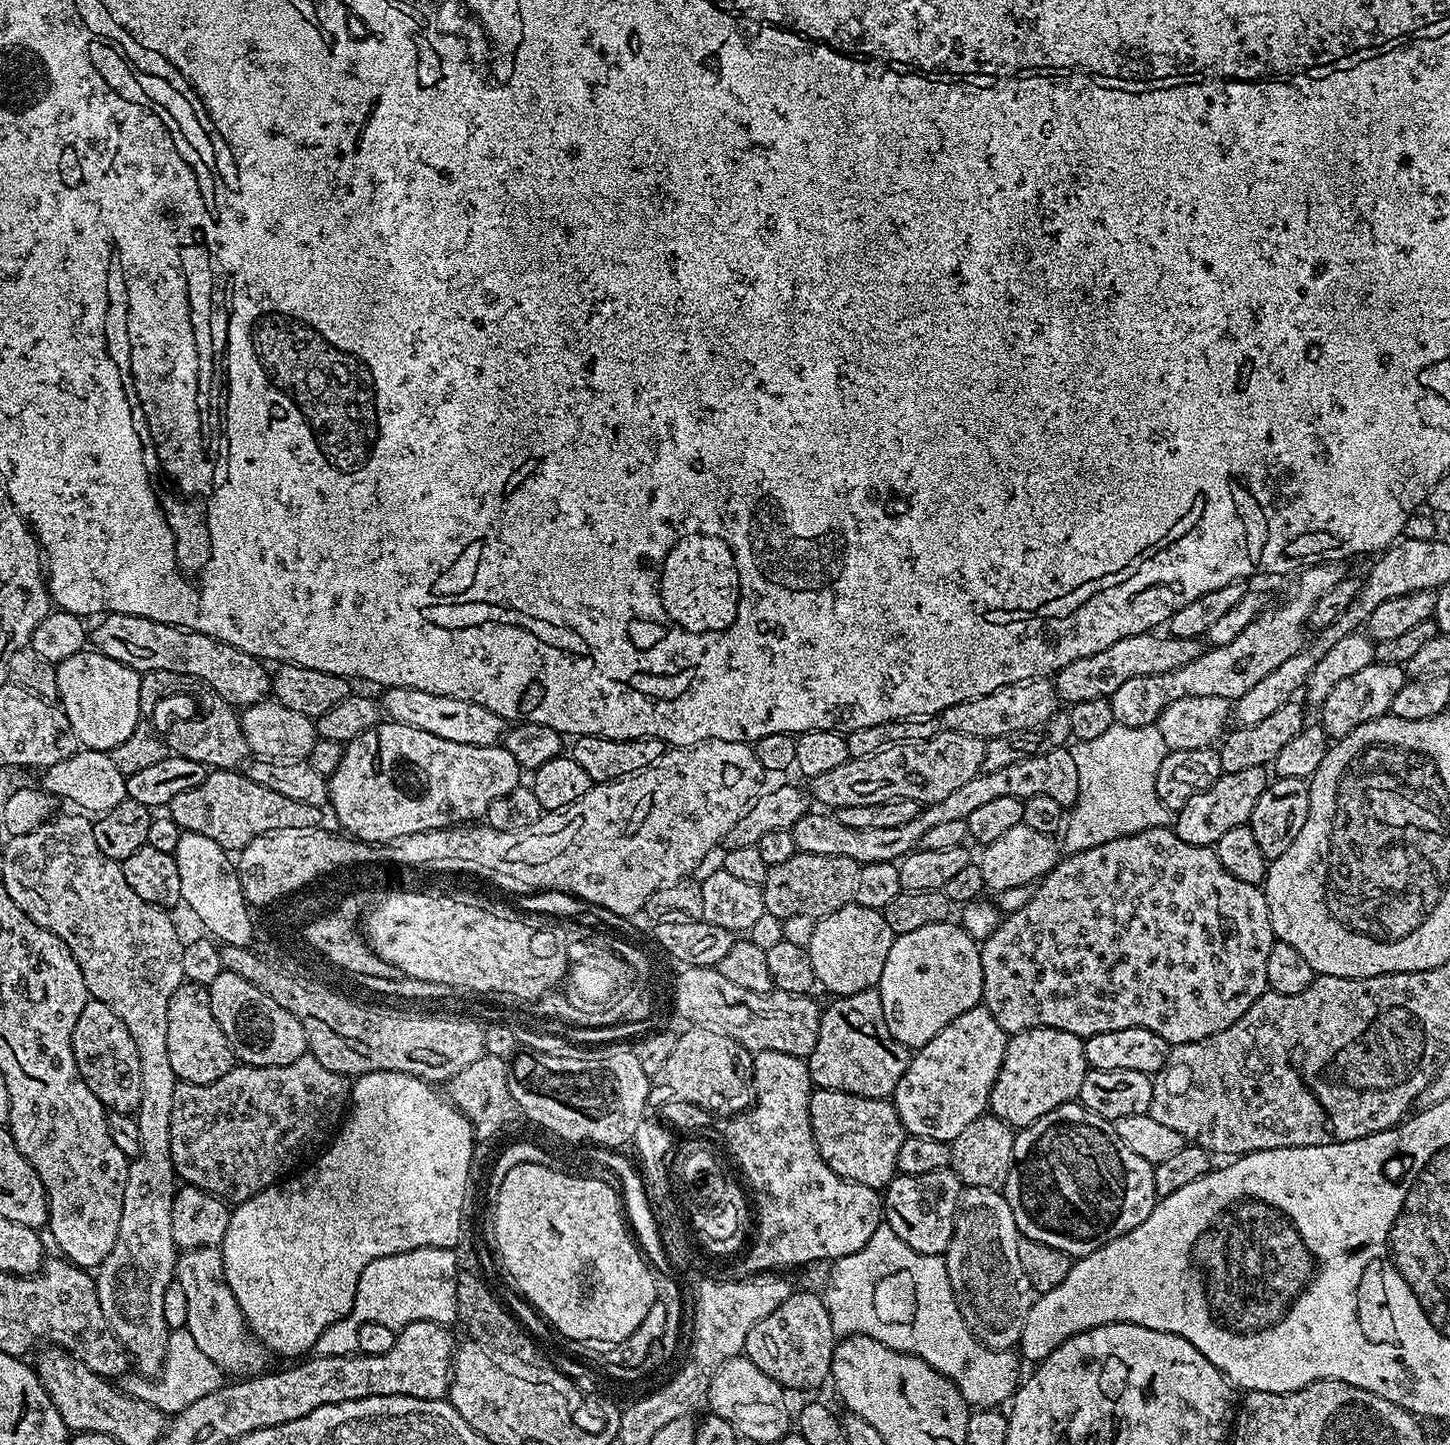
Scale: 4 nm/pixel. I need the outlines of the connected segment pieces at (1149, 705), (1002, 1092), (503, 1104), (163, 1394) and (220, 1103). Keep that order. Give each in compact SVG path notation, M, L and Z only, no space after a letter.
M1321 562L1305 567L1295 577L1296 585L1289 590L1288 597L1277 608L1265 607L1264 611L1256 615L1254 622L1250 622L1250 626L1246 626L1246 630L1234 638L1234 642L1201 651L1200 657L1190 662L1190 666L1182 666L1182 670L1130 678L1130 682L1118 686L1118 690L1114 690L1110 697L1116 723L1122 726L1155 724L1162 710L1166 710L1170 702L1178 702L1178 698L1226 698L1229 702L1237 701L1266 674L1304 647L1304 628L1308 624L1310 610L1314 602L1322 598L1322 594L1344 580L1344 567L1340 562Z
M1027 1028L1025 1032L1013 1032L1008 1038L1006 1054L1002 1058L998 1078L990 1090L988 1107L991 1115L997 1116L1014 1130L1027 1128L1029 1124L1042 1118L1042 1114L1075 1101L1082 1090L1082 1078L1089 1070L1084 1057L1084 1040L1081 1037L1053 1028Z
M485 1054L466 1067L466 1070L459 1071L446 1084L447 1099L456 1111L462 1113L472 1123L477 1141L488 1140L491 1136L498 1135L515 1116L518 1116L514 1094L510 1094L509 1075L509 1061Z
M178 1328L168 1333L168 1350L164 1359L164 1368L159 1376L151 1380L141 1379L141 1384L131 1385L132 1395L140 1400L152 1404L165 1414L175 1414L186 1410L193 1402L198 1402L198 1398L206 1398L206 1394L214 1394L225 1383L225 1373L220 1371L206 1354L202 1354L202 1349L198 1342L188 1333L187 1328Z
M311 1054L277 1068L233 1066L220 1080L209 1084L177 1083L174 1110L170 1110L172 1165L185 1185L206 1190L225 1202L248 1200L299 1169L305 1163L304 1156L319 1153L339 1129L349 1100L349 1081L334 1070L326 1070Z

